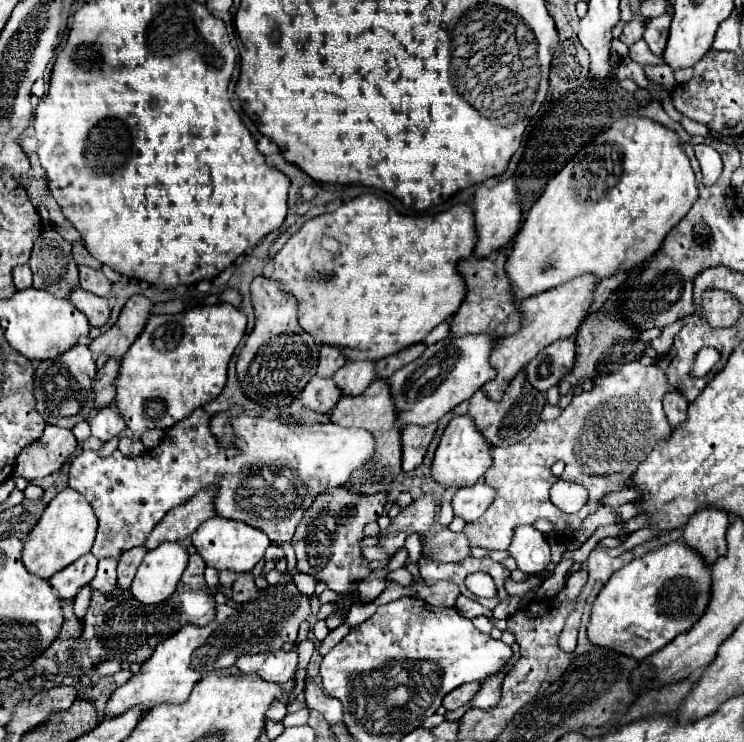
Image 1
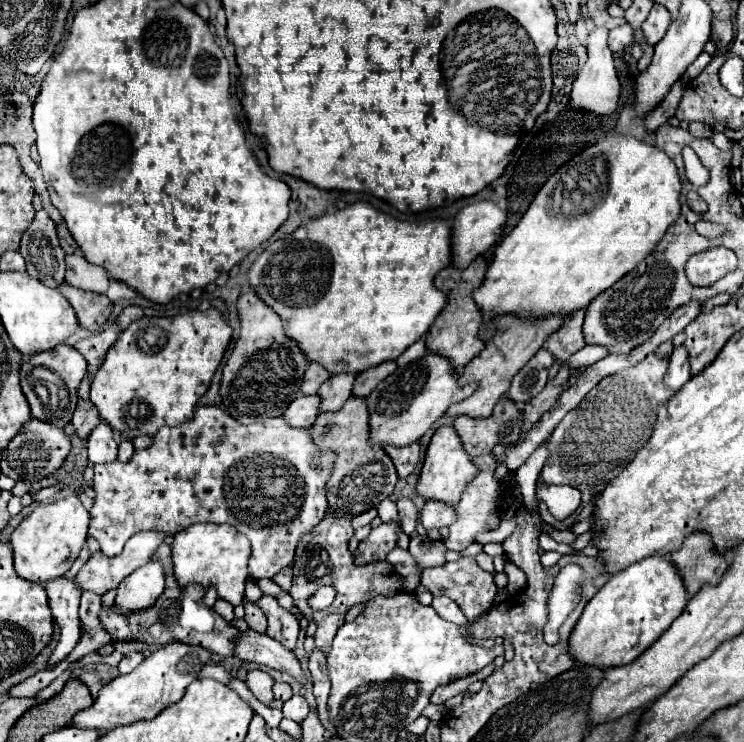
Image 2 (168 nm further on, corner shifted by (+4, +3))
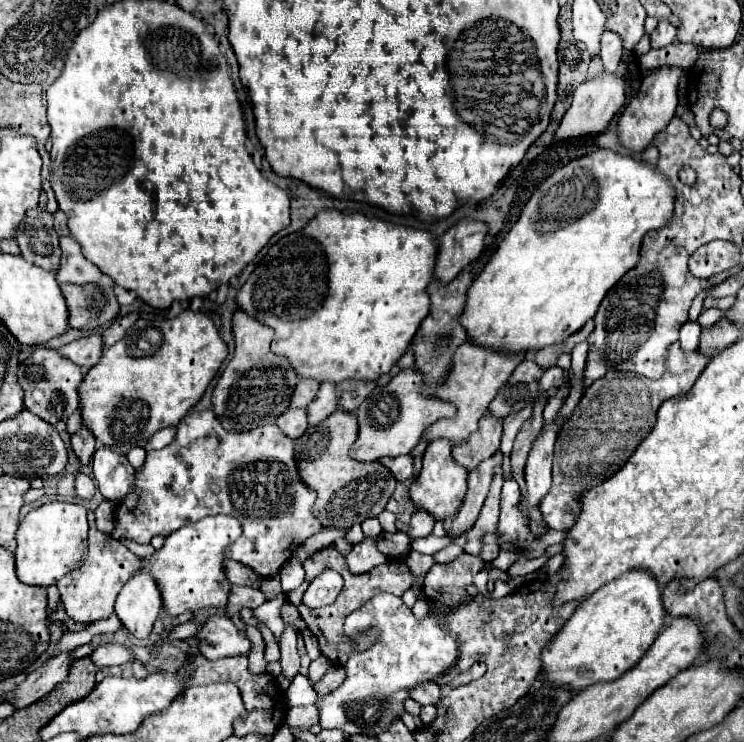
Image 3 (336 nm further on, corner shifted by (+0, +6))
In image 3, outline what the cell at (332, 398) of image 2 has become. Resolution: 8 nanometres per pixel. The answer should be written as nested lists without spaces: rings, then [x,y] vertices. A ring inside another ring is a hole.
[[[332,382],[320,384],[318,396],[308,404],[306,414],[308,414],[308,426],[316,426],[322,420],[326,420],[332,412],[336,412],[336,388]]]

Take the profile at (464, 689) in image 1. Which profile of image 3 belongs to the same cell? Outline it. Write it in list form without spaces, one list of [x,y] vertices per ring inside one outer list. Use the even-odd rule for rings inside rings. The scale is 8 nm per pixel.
[[[420,682],[410,690],[410,698],[418,704],[436,704],[440,698],[440,686],[436,682]]]

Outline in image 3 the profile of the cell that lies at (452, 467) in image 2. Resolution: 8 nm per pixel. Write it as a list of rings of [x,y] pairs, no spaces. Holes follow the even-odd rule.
[[[442,438],[436,442],[430,442],[426,452],[424,452],[424,458],[422,458],[422,470],[410,486],[412,504],[420,510],[426,510],[436,520],[444,520],[448,516],[454,516],[460,510],[464,494],[466,494],[468,472],[462,466],[456,466],[456,462],[452,462],[450,450],[452,450],[450,442],[444,442]]]

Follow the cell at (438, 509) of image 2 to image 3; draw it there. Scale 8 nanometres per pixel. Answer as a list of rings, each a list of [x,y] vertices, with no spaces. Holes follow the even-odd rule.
[[[418,510],[418,512],[414,512],[412,518],[410,518],[410,524],[408,524],[406,534],[408,534],[412,540],[424,538],[424,536],[428,536],[428,534],[432,532],[434,522],[436,522],[436,520],[434,520],[432,516],[428,516],[428,512]]]

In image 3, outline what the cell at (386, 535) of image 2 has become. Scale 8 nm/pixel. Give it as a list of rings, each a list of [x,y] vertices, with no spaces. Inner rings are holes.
[[[366,538],[364,542],[356,544],[350,550],[350,554],[346,556],[346,564],[352,574],[366,574],[372,568],[376,568],[378,564],[382,564],[384,560],[386,560],[386,556],[376,550],[376,544],[372,538]]]

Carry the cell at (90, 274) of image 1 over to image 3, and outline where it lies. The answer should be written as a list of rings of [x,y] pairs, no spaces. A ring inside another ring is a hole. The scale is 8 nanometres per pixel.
[[[62,236],[60,250],[62,250],[62,260],[60,260],[60,268],[56,270],[56,280],[60,284],[62,282],[90,284],[90,282],[98,282],[102,278],[102,272],[84,258],[80,244],[74,238]]]

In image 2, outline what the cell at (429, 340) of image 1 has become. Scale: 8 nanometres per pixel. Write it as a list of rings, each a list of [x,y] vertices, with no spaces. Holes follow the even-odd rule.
[[[418,339],[414,345],[410,345],[398,359],[396,359],[396,363],[402,367],[402,365],[408,365],[410,361],[416,361],[416,359],[420,359],[420,357],[424,357],[426,355],[426,341],[424,339]]]

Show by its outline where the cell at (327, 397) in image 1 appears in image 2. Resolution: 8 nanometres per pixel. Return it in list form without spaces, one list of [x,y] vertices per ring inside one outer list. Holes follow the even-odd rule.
[[[304,395],[294,399],[286,409],[288,425],[310,427],[320,413],[320,401],[322,401],[320,395]]]

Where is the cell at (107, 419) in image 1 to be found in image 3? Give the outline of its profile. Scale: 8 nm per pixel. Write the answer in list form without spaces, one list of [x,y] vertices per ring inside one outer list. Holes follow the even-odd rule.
[[[100,446],[92,460],[98,490],[114,504],[120,504],[134,486],[134,468],[120,450]]]

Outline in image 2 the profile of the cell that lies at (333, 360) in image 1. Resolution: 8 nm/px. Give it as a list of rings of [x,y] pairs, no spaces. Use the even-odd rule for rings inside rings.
[[[310,363],[306,373],[304,373],[304,381],[302,381],[302,393],[304,395],[312,395],[318,391],[318,387],[330,377],[330,371],[324,369],[320,363]]]

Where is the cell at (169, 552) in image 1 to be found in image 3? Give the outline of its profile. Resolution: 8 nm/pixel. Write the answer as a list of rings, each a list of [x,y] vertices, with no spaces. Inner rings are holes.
[[[134,574],[116,598],[116,616],[138,640],[148,640],[162,612],[162,596],[150,574]]]

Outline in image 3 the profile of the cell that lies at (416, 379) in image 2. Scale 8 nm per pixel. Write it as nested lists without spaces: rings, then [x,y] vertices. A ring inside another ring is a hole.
[[[408,368],[408,370],[400,370],[386,386],[376,386],[372,390],[372,394],[360,404],[360,408],[356,410],[356,418],[358,418],[358,438],[350,448],[350,458],[358,460],[358,462],[376,462],[382,456],[402,456],[402,454],[410,454],[410,450],[418,444],[422,432],[434,424],[440,418],[452,418],[456,414],[456,408],[450,402],[444,400],[434,400],[432,396],[424,398],[420,394],[422,390],[422,376],[418,374],[418,370]]]

